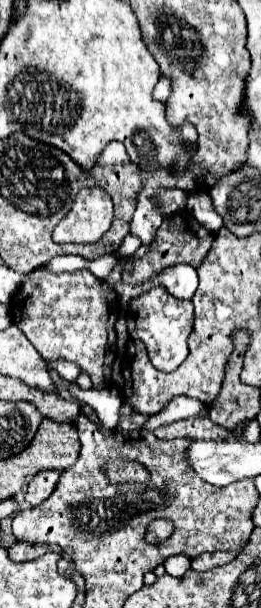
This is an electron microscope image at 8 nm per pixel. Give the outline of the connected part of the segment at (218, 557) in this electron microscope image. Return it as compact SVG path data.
M243 548L237 551L202 553L202 555L198 555L198 557L192 559L192 569L196 569L196 571L208 571L208 569L212 569L212 567L218 567L218 565L222 565L222 563L232 561L242 550Z

